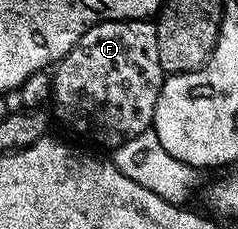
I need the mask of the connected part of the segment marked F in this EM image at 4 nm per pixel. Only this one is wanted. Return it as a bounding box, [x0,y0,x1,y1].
[52,19,164,150]

